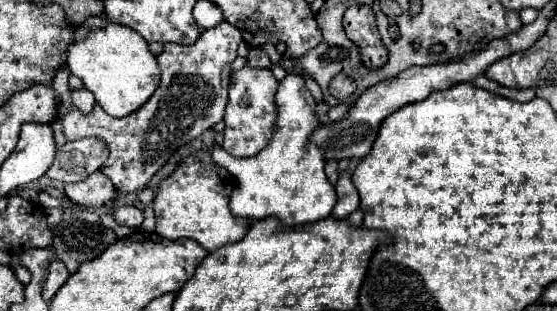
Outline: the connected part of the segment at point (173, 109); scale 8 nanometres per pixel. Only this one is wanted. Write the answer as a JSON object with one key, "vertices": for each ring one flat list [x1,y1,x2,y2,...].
{"vertices":[[221,22,217,28,205,30,191,46,165,44,165,50,157,56,163,72,161,84,143,108,125,118,113,118,97,104,89,116,83,116,77,108,73,108,61,120,65,138,79,140,95,136,105,140,109,144,109,158,101,172,119,192,137,192,145,188,145,184,177,148,195,140,223,120,231,62,237,58,237,48,241,42,241,32,229,22]]}

